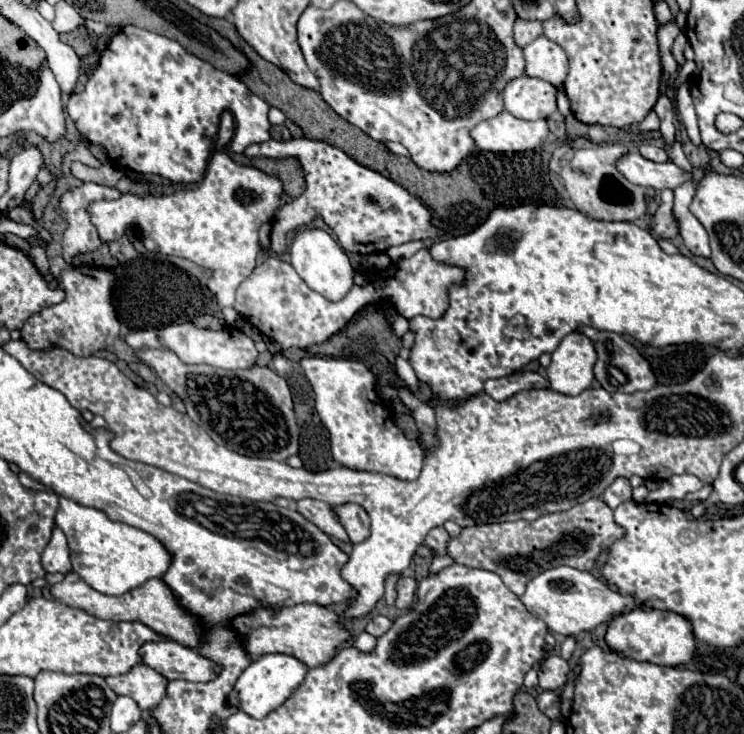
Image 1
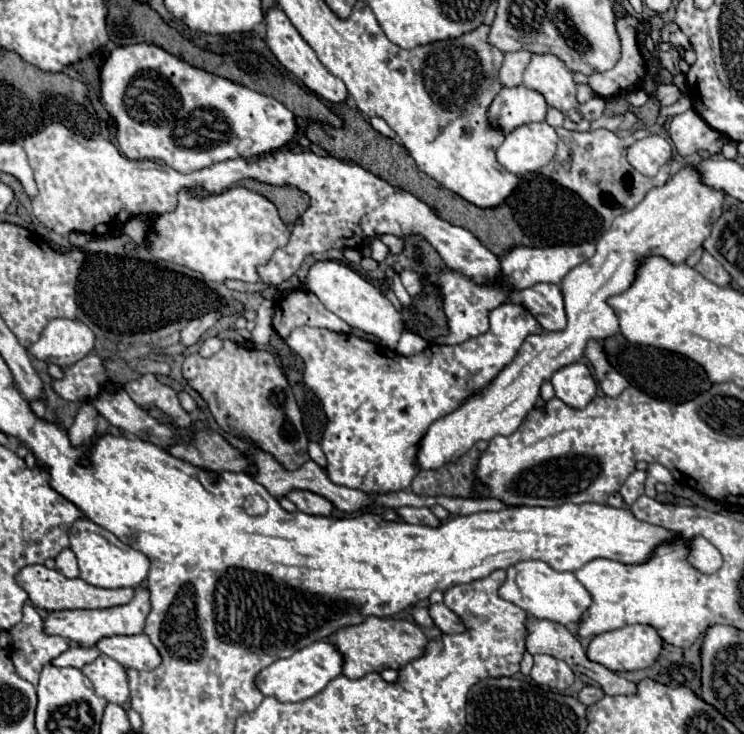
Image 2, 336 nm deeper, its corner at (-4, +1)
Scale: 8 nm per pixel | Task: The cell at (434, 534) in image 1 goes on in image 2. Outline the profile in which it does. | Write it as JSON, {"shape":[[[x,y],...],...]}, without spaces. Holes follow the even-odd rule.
{"shape":[[[400,506],[396,508],[396,516],[408,524],[426,524],[426,526],[440,526],[440,520],[430,512],[430,508],[412,508]]]}

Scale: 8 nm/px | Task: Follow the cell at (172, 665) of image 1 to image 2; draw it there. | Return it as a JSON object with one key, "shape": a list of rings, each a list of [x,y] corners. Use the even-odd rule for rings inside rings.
{"shape":[[[144,634],[136,636],[108,636],[96,642],[96,648],[122,664],[124,668],[152,670],[160,664],[160,654]]]}

